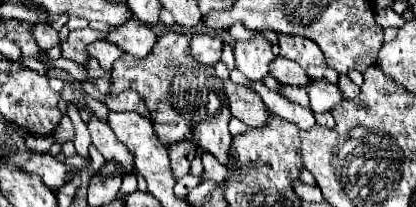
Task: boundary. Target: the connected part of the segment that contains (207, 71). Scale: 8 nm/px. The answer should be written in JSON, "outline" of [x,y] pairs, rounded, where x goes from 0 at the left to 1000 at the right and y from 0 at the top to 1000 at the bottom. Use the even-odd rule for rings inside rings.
{"outline":[[[397,155],[382,174],[373,232],[363,242],[363,271],[349,280],[325,280],[315,261],[296,261],[272,300],[272,348],[267,348],[267,435],[262,454],[286,454],[291,435],[325,435],[344,473],[363,589],[373,618],[373,647],[382,686],[392,686],[397,715],[421,696],[421,599],[459,599],[454,657],[507,734],[526,783],[550,783],[550,725],[555,725],[555,647],[550,647],[550,570],[555,541],[546,502],[531,483],[531,396],[517,367],[512,319],[488,319],[478,309],[459,261],[454,261],[454,164],[425,164],[425,155]],[[445,444],[440,473],[425,454]]]}

